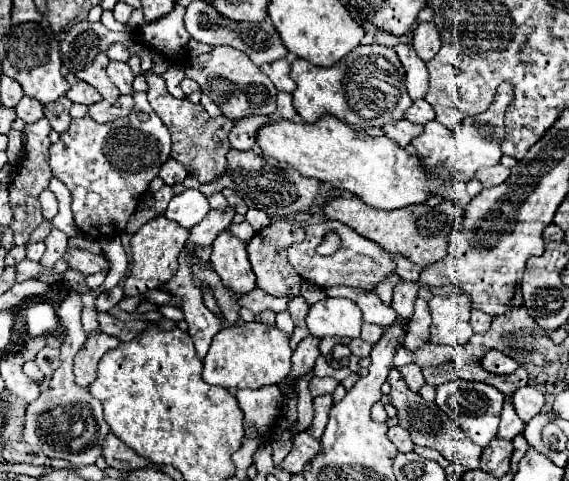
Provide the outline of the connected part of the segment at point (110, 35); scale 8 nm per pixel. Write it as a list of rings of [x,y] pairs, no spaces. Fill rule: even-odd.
[[[81,20],[77,24],[73,24],[65,36],[65,40],[61,42],[61,60],[63,66],[67,68],[67,72],[73,72],[77,78],[85,80],[87,84],[91,84],[93,88],[97,88],[101,92],[101,96],[105,100],[109,100],[111,104],[117,102],[117,98],[121,96],[121,92],[117,90],[117,86],[113,86],[113,82],[109,80],[105,68],[107,68],[107,50],[111,44],[119,42],[119,40],[131,40],[125,32],[111,32],[107,30],[101,22],[89,22],[89,20]]]

